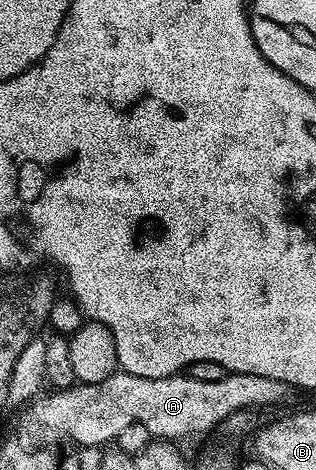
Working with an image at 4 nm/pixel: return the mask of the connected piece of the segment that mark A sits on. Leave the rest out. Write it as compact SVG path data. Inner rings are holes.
M118 370L97 384L77 383L64 391L52 390L26 404L20 416L24 432L34 439L54 446L58 440L73 440L76 446L104 446L116 442L131 424L141 424L153 437L179 441L179 436L206 432L223 425L228 417L250 408L267 409L290 393L289 385L258 374L229 372L218 382L202 382L187 374L166 378L138 378L138 374ZM107 440L112 440L108 441Z

